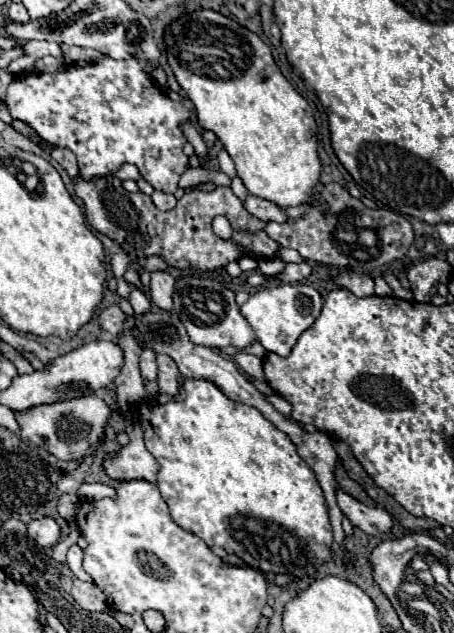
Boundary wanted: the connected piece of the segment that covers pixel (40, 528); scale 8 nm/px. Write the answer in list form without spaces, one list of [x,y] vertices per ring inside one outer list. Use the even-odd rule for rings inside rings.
[[[39,518],[39,520],[31,520],[27,524],[27,532],[29,536],[41,544],[43,548],[51,548],[59,542],[61,538],[61,528],[53,518]]]

